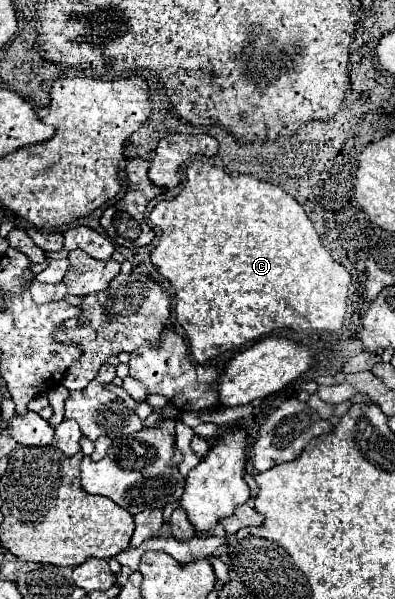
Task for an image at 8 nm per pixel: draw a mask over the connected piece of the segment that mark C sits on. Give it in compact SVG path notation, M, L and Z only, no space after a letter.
M190 161L184 167L184 175L186 175L186 183L184 183L182 191L170 201L158 201L154 205L154 209L150 211L152 227L160 231L160 241L158 241L156 249L150 253L150 259L158 267L158 271L174 287L176 319L184 327L184 331L188 335L188 341L190 341L192 357L198 363L204 363L204 361L208 361L208 359L224 353L224 351L240 347L242 343L254 341L258 337L264 337L266 333L272 333L274 329L292 327L296 331L306 331L306 329L336 331L336 329L342 327L342 321L344 321L344 315L346 315L346 291L348 291L348 283L350 283L350 273L336 259L332 259L332 255L326 251L326 247L322 245L316 229L312 227L312 221L306 215L306 211L296 203L296 199L292 195L288 195L278 185L266 183L262 179L256 179L256 177L248 175L248 173L232 175L232 173L224 171L224 167L218 167L218 165L212 165L212 163L204 163L204 161Z

